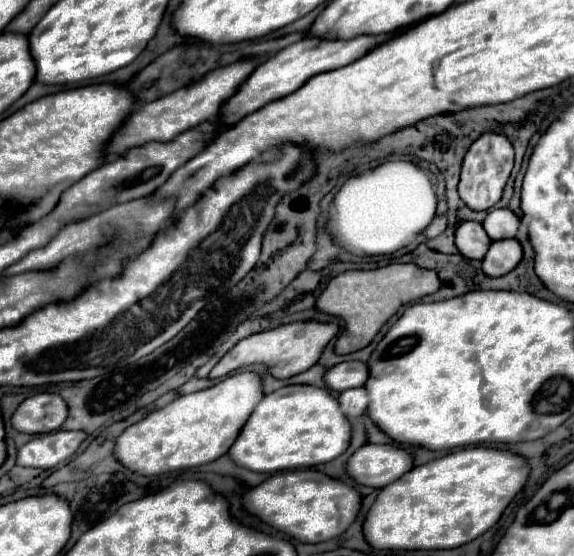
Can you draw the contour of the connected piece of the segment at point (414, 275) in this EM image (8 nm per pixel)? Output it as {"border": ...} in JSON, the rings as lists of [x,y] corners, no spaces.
{"border":[[[389,264],[377,270],[349,270],[343,272],[327,284],[323,294],[317,300],[317,308],[331,316],[345,320],[345,328],[337,338],[335,352],[351,354],[369,346],[379,330],[387,324],[391,316],[399,312],[407,302],[415,302],[427,294],[433,294],[441,288],[441,280],[435,270],[425,270],[415,264]]]}

